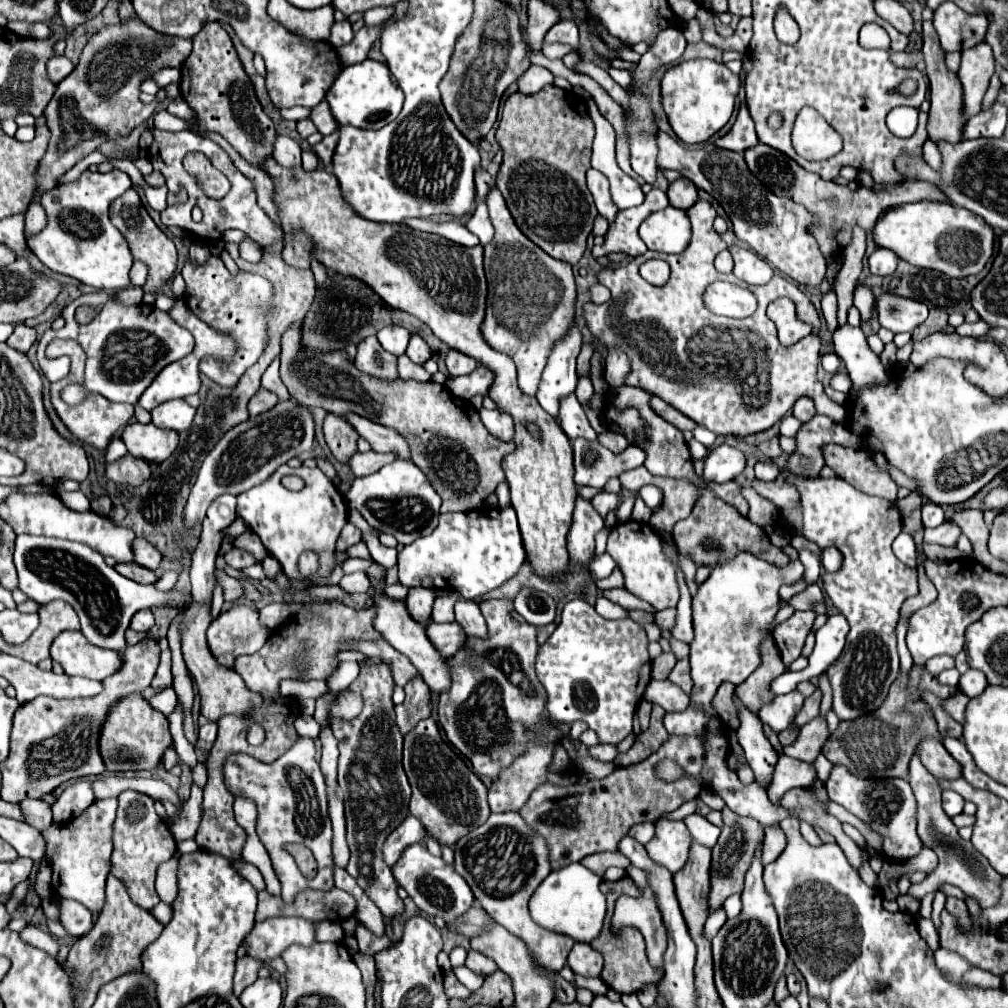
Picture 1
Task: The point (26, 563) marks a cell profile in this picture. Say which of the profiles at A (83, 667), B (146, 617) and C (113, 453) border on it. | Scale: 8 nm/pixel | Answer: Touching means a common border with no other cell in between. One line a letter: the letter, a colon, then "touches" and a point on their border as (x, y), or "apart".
A: touches (96, 644)
B: touches (136, 612)
C: apart

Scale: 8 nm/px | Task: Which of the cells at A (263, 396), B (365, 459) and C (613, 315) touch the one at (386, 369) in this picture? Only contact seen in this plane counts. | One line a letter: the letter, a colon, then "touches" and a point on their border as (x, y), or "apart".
A: apart
B: apart
C: apart

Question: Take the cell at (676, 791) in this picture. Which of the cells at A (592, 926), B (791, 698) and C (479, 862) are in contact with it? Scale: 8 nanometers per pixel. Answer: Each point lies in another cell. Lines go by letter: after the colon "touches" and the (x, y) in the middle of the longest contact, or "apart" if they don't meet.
A: touches (565, 866)
B: apart
C: touches (536, 835)

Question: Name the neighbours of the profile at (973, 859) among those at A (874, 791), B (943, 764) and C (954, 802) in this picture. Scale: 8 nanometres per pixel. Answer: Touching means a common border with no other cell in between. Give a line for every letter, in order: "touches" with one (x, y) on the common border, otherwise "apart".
A: touches (916, 811)
B: touches (927, 768)
C: touches (942, 804)

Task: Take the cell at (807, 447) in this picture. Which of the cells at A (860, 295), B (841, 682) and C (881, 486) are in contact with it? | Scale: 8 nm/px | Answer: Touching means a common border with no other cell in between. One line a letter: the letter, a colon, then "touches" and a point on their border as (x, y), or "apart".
A: apart
B: touches (806, 478)
C: touches (839, 444)

